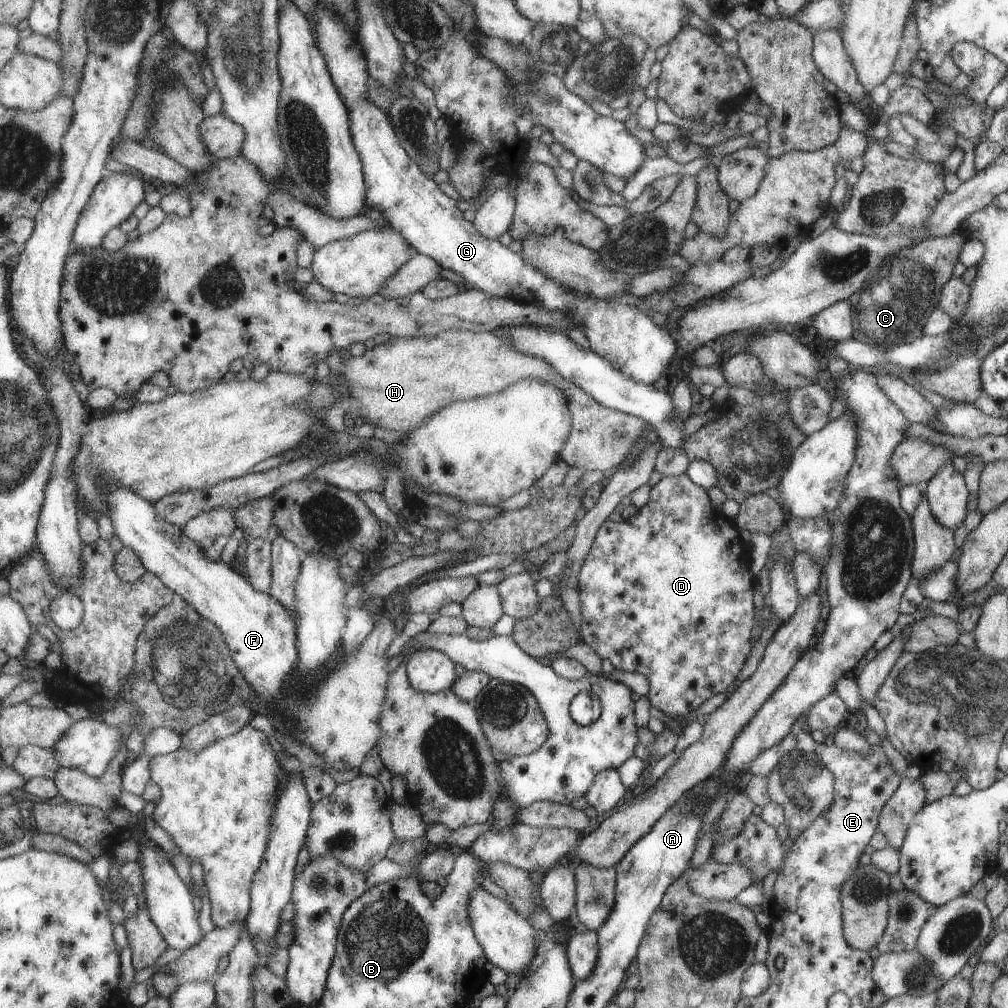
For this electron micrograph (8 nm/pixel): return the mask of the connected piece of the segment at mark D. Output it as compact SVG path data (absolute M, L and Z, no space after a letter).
M686 473L680 476L662 477L660 482L651 488L649 500L639 508L639 513L631 518L622 519L621 522L606 519L600 525L577 576L584 642L587 642L603 659L609 658L616 669L633 673L640 672L646 676L651 686L650 694L648 694L651 705L662 710L664 714L681 717L696 710L711 696L728 689L736 680L738 672L742 670L746 657L753 647L750 632L754 628L755 611L752 592L756 578L750 570L752 549L739 534L736 534L735 524L726 520L726 517L721 509L712 508L706 490L702 490L700 485L692 482Z

